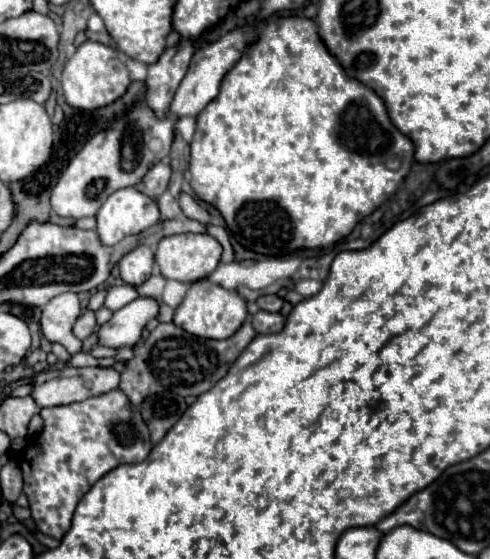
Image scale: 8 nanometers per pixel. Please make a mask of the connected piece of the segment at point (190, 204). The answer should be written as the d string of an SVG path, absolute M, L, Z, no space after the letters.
M180 194L180 208L182 208L182 212L188 216L188 218L192 218L192 220L198 220L198 222L202 222L202 224L210 224L210 212L198 202L198 200L194 200L192 196L188 196L188 194Z

